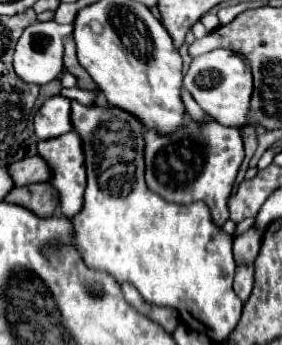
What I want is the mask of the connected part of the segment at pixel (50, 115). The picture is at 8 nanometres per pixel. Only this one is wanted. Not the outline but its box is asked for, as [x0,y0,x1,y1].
[35,95,73,141]

